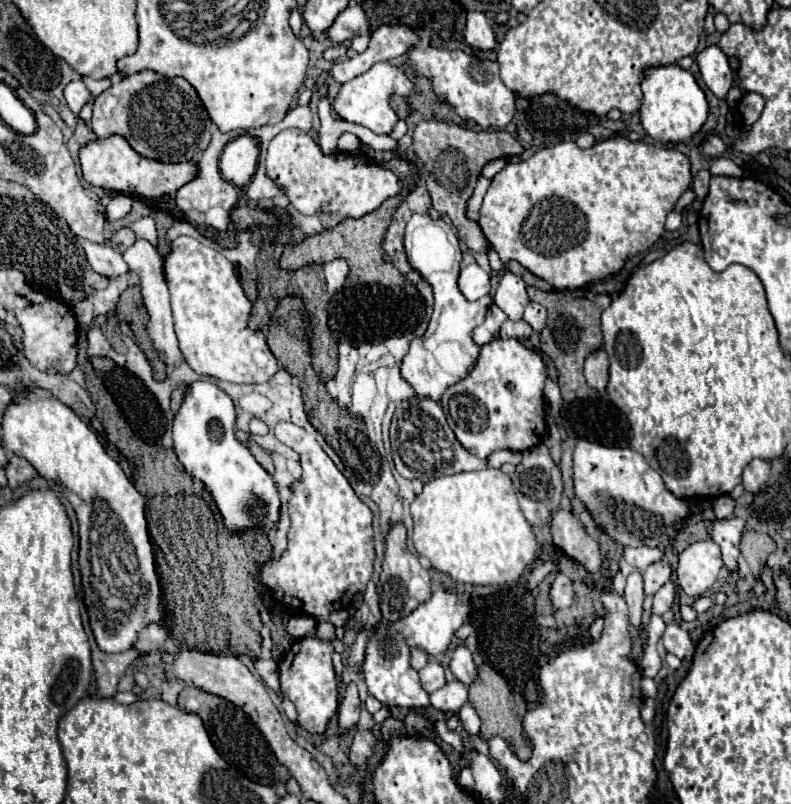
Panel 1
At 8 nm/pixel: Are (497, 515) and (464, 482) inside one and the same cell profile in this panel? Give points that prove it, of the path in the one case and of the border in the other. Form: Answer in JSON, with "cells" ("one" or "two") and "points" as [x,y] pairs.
{"cells":"one","points":[[467,511]]}

